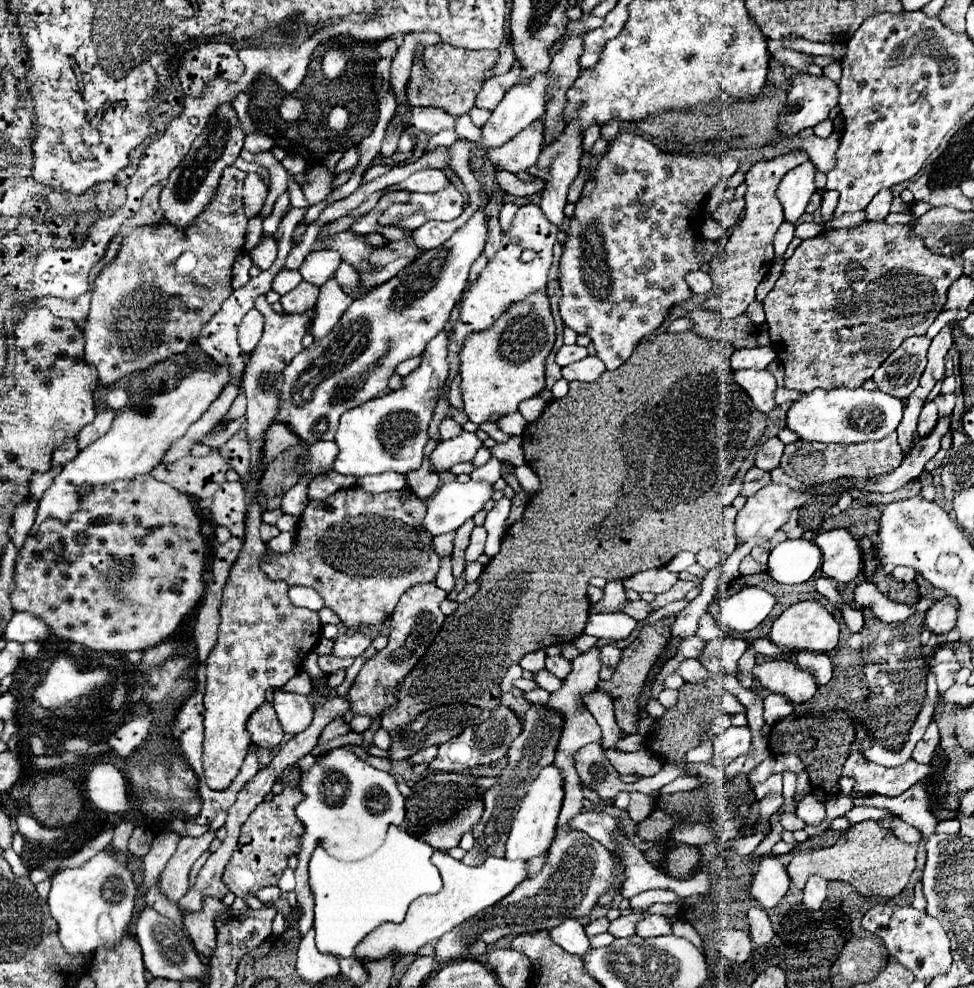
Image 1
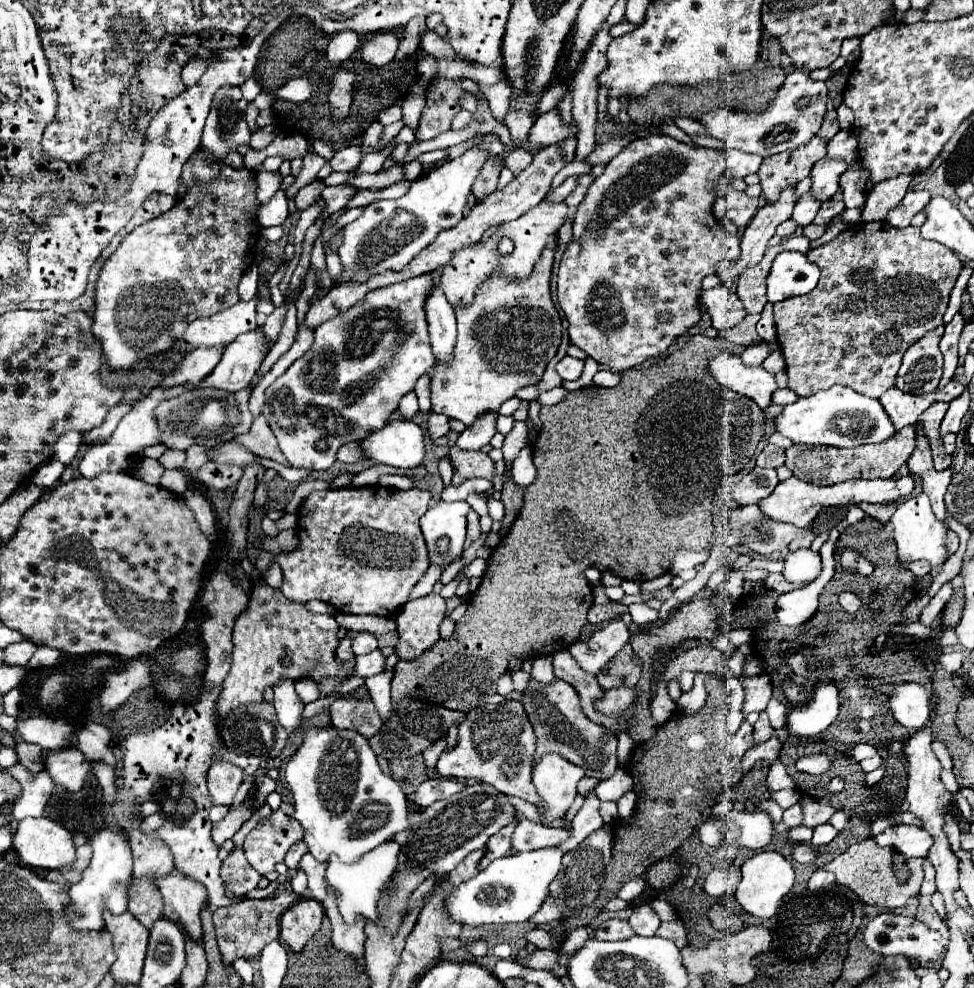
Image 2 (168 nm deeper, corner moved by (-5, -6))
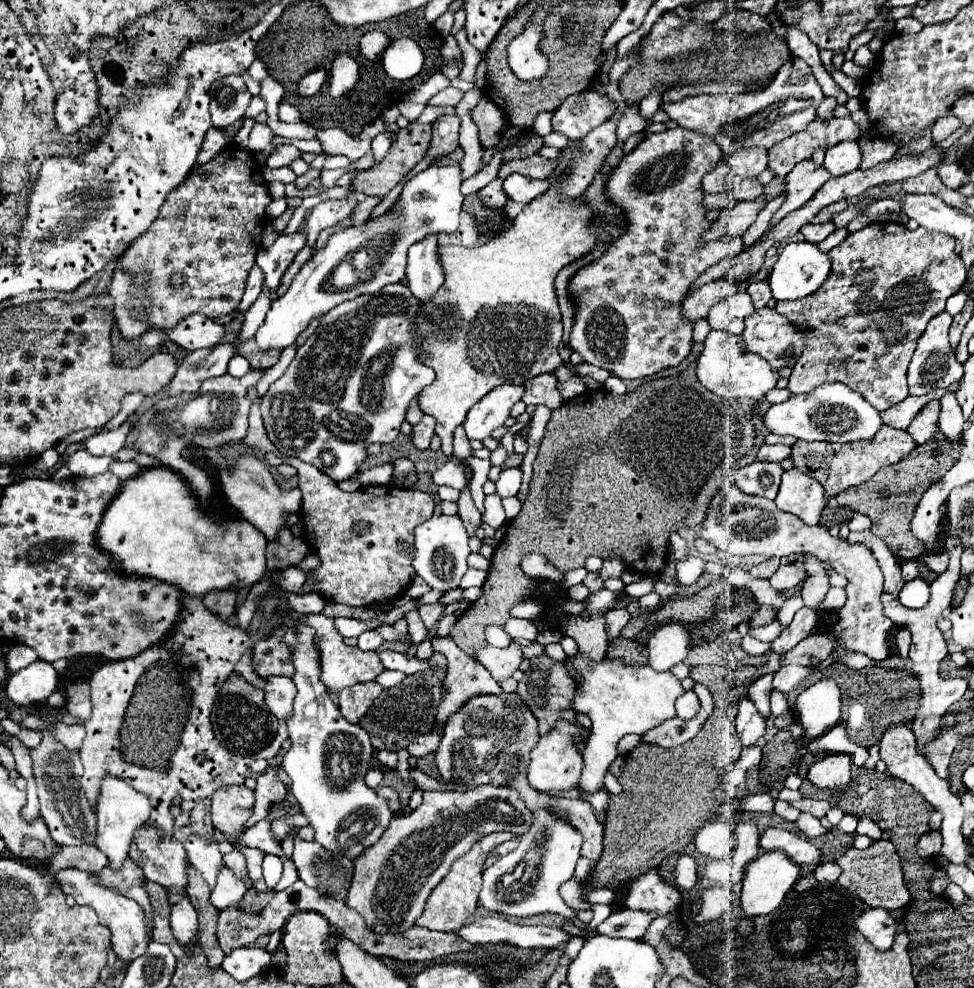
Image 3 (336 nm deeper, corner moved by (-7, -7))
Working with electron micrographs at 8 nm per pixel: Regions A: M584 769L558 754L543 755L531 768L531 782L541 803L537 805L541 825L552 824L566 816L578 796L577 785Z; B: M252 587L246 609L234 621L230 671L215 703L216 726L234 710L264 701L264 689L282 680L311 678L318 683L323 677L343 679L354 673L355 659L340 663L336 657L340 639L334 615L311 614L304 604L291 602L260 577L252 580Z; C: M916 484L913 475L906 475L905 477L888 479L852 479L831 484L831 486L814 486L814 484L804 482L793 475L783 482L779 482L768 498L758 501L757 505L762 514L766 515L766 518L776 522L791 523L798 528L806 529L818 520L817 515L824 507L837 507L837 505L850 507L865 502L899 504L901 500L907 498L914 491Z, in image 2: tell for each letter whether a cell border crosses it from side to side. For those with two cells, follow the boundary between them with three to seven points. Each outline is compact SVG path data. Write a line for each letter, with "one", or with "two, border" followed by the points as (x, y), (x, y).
A: one
B: one
C: one

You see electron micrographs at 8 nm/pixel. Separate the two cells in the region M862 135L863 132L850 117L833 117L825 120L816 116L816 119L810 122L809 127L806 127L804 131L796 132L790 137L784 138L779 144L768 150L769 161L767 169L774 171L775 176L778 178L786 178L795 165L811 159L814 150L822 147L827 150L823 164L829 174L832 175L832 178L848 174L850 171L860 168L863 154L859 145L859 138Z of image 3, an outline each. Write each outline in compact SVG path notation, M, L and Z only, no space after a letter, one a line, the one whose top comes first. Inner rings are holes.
M816 116L816 119L810 122L809 127L806 127L804 131L796 132L790 135L790 137L784 138L779 144L768 150L769 161L767 169L774 171L775 176L778 178L786 178L795 165L811 159L815 149L822 147L827 150L836 145L836 143L840 143L840 141L859 140L862 135L863 132L861 132L858 125L850 117L833 117L832 119L825 120Z
M856 139L836 143L827 149L825 155L823 164L832 178L859 169L863 156L859 140Z

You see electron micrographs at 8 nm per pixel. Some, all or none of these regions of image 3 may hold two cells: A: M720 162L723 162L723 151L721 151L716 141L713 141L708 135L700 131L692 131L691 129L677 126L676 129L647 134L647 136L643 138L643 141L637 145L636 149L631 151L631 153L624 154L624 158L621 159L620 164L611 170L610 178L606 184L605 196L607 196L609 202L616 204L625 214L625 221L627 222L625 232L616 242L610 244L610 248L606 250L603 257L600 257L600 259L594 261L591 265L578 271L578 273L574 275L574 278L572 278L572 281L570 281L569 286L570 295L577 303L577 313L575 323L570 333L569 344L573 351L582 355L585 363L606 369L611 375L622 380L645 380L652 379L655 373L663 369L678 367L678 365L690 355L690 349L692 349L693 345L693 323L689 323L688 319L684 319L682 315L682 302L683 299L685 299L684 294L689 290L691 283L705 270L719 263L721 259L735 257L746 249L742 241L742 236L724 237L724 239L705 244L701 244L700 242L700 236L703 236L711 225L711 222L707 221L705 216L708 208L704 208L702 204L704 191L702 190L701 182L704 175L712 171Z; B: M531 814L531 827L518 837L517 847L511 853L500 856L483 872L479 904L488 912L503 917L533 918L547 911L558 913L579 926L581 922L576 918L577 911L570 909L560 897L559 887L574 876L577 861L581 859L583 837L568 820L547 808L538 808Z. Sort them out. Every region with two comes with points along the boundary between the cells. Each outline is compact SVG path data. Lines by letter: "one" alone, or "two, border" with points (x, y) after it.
A: one
B: one

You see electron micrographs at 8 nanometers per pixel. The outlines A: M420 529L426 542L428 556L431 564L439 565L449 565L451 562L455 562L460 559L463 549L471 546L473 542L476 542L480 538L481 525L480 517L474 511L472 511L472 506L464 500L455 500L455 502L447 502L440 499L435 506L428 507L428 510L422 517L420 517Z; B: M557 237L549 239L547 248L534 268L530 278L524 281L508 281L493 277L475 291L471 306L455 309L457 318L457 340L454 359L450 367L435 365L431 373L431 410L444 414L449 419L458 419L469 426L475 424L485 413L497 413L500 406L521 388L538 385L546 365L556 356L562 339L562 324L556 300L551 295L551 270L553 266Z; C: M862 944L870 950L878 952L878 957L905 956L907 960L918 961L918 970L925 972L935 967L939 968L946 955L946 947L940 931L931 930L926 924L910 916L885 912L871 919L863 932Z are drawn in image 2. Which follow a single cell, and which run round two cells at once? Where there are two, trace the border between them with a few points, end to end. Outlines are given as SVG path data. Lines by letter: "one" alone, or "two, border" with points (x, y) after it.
A: two, border (471, 511), (466, 517), (464, 548)
B: one
C: one

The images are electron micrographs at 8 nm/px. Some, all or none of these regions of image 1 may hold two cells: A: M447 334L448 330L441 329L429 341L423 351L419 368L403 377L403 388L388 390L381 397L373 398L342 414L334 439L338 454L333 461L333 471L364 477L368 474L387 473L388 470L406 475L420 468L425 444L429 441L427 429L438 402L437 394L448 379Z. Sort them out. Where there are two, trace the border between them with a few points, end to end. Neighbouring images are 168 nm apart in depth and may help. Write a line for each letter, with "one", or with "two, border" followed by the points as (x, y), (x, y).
A: one

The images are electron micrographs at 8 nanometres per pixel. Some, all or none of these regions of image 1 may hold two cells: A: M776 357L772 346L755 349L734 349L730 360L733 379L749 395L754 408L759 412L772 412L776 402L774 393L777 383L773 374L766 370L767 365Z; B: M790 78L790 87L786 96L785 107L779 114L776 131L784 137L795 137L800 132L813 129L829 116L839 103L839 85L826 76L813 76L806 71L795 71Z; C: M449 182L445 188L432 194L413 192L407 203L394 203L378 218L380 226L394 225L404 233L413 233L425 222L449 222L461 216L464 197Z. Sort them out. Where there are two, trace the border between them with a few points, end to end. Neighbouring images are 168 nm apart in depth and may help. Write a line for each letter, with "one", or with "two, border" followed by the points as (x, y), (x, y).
A: two, border (765, 369), (741, 368), (733, 371)
B: one
C: two, border (407, 203), (415, 204), (418, 207), (417, 210), (393, 224)

